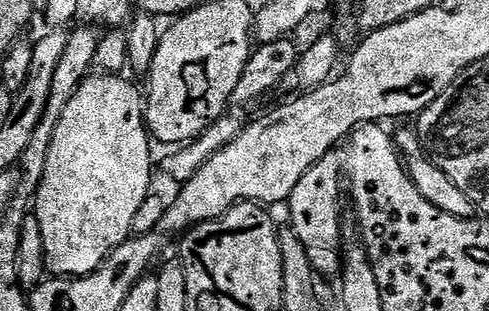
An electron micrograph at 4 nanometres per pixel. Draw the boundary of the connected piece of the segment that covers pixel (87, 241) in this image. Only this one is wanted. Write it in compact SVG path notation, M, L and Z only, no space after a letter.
M94 73L83 79L72 101L64 105L48 149L48 165L32 203L32 214L40 221L44 237L46 270L54 277L77 277L92 273L123 241L131 238L136 212L152 194L150 187L150 143L146 129L144 99L118 73Z

